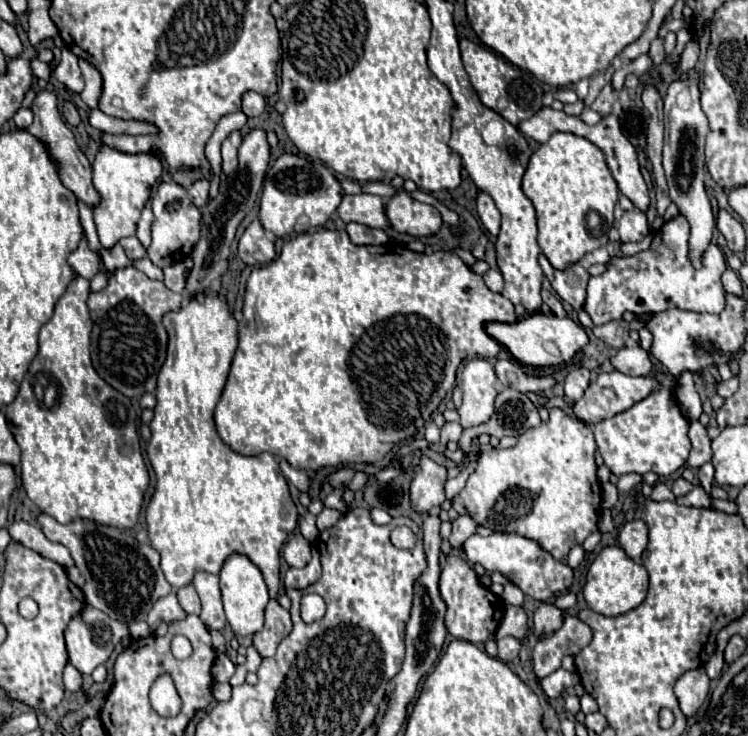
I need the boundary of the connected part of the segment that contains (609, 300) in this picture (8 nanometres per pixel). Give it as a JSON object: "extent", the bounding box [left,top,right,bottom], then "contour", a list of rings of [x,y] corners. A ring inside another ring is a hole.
{"extent":[585,215,727,325],"contour":[[[677,215],[675,219],[667,221],[659,233],[655,235],[651,247],[647,251],[641,251],[633,257],[613,257],[609,261],[609,269],[601,273],[599,277],[591,277],[587,285],[587,299],[585,299],[585,311],[591,315],[595,325],[603,325],[613,319],[621,319],[625,311],[633,311],[635,315],[647,315],[647,313],[661,313],[667,309],[681,309],[681,311],[695,311],[695,313],[721,313],[725,309],[725,289],[721,285],[721,275],[727,269],[725,257],[717,245],[709,245],[709,249],[703,255],[703,269],[695,269],[687,257],[687,241],[689,241],[689,223],[683,215]]]}

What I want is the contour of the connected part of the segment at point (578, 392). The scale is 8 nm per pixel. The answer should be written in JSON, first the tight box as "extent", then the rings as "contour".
{"extent":[565,367,589,401],"contour":[[[579,367],[579,369],[573,369],[567,379],[565,379],[565,395],[571,399],[571,401],[577,401],[581,399],[581,395],[585,393],[589,385],[589,371],[585,367]]]}

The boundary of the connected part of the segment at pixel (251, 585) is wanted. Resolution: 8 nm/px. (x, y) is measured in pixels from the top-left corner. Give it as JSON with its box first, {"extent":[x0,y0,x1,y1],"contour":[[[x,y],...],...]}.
{"extent":[219,555,269,637],"contour":[[[231,555],[225,561],[219,577],[221,577],[225,615],[227,615],[227,621],[233,629],[233,633],[237,637],[251,637],[257,631],[261,631],[263,629],[263,611],[265,611],[265,605],[269,601],[267,585],[265,585],[261,571],[245,555]]]}

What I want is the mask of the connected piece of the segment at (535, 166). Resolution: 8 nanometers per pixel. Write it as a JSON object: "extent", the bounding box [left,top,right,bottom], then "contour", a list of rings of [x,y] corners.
{"extent":[523,133,617,269],"contour":[[[553,133],[547,143],[539,145],[539,149],[533,151],[523,175],[523,191],[533,201],[533,207],[537,211],[539,247],[555,269],[565,269],[581,261],[587,251],[607,245],[609,231],[613,227],[613,211],[617,205],[617,183],[611,177],[605,155],[591,141],[573,133]]]}

